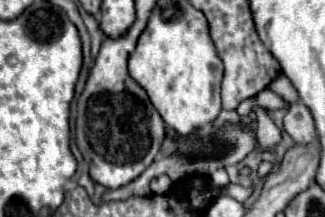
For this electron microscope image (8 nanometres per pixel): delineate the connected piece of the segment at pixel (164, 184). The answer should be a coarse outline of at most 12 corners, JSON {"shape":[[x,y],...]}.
{"shape":[[166,175],[150,183],[152,193],[168,193],[172,181]]}

